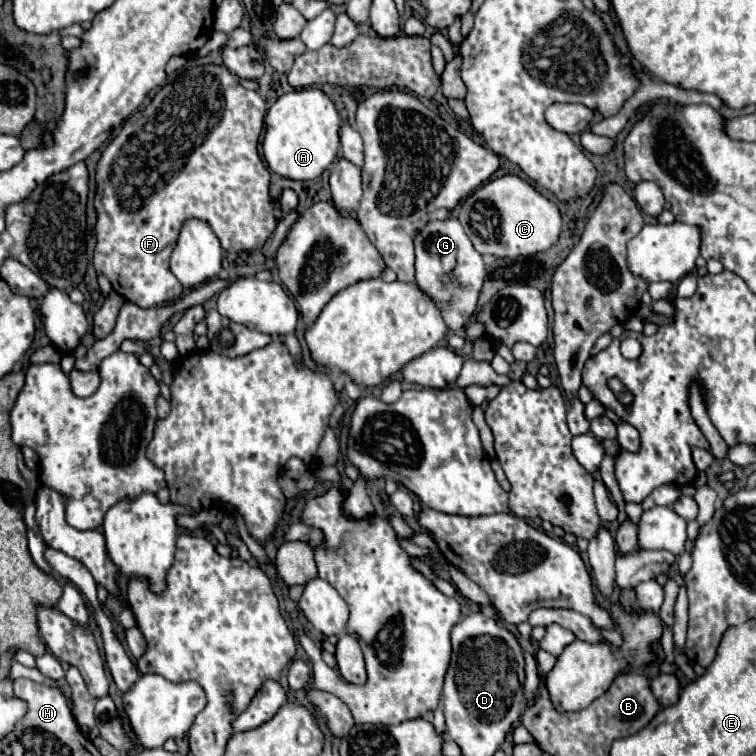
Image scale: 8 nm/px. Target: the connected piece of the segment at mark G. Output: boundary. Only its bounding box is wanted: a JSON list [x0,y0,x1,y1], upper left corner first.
[413,218,485,332]

